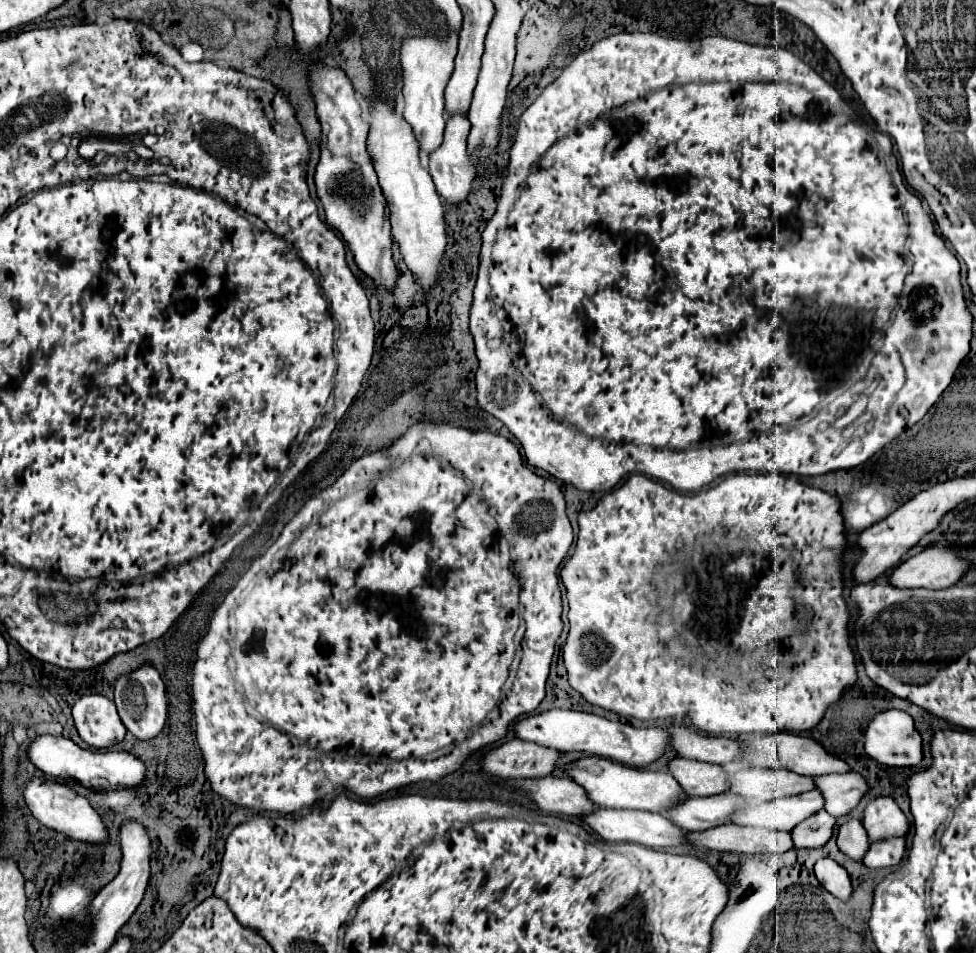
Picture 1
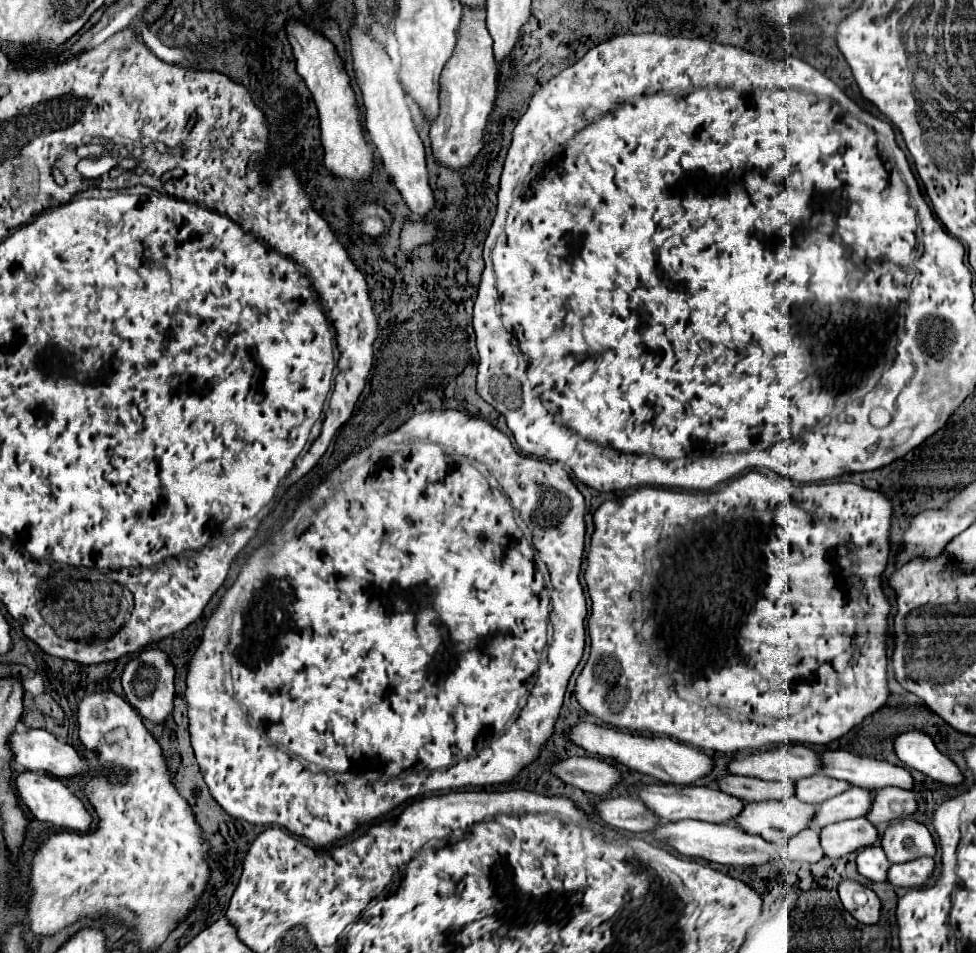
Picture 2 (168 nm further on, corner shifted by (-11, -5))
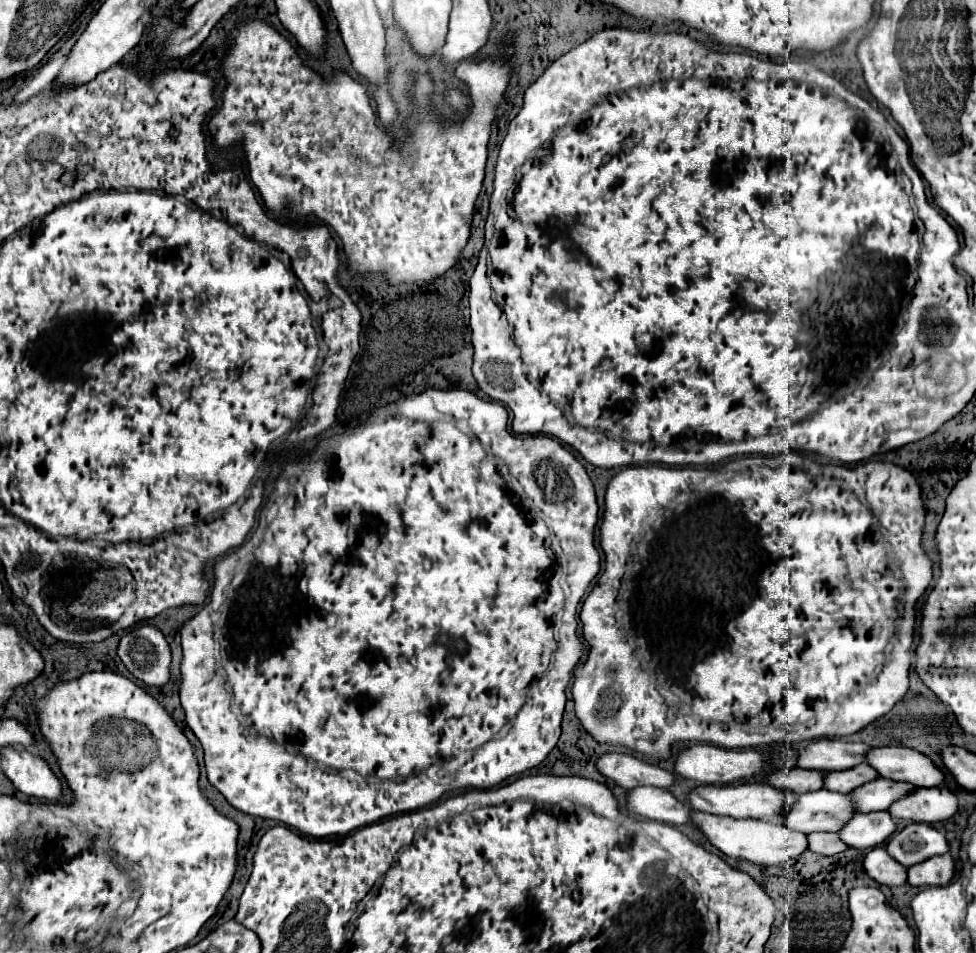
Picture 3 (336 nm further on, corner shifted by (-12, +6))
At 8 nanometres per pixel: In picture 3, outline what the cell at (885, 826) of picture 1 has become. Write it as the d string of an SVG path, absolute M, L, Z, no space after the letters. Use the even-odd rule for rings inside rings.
M909 823L891 835L885 849L903 867L913 867L935 855L945 855L949 851L949 843L931 825Z

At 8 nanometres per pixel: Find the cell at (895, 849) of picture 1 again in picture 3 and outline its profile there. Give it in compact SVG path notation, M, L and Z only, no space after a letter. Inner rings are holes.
M949 853L931 857L923 865L913 865L909 869L909 885L915 887L939 887L947 885L955 875L955 861Z

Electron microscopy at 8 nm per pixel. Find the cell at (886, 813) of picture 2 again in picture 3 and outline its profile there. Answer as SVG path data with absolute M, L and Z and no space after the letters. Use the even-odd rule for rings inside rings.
M929 787L917 789L915 795L905 797L903 801L895 801L889 813L895 819L915 821L915 823L939 823L949 821L959 809L957 795L947 787Z

